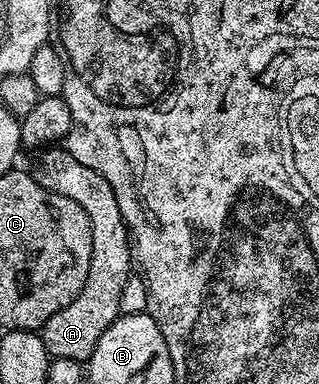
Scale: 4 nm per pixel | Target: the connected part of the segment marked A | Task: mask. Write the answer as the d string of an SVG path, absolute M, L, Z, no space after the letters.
M58 145L46 147L38 156L38 164L32 167L34 180L44 189L60 193L60 197L72 197L72 201L88 213L88 221L92 225L92 261L88 261L88 281L84 281L84 289L80 289L76 301L72 301L72 305L64 305L60 313L48 317L40 332L44 349L51 360L71 359L85 364L96 349L96 341L104 337L104 329L118 319L120 292L124 290L124 281L128 281L132 273L130 230L126 228L124 213L120 213L116 193L112 193L112 185L108 185L96 169L80 165L70 151Z

